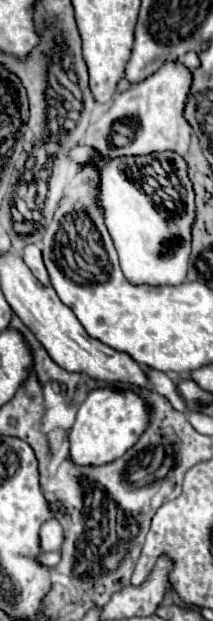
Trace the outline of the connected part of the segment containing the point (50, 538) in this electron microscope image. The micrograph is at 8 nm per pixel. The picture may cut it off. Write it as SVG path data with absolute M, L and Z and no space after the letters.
M49 519L43 523L41 531L39 531L39 539L41 539L41 549L43 551L59 551L63 537L61 537L61 525L55 519Z

